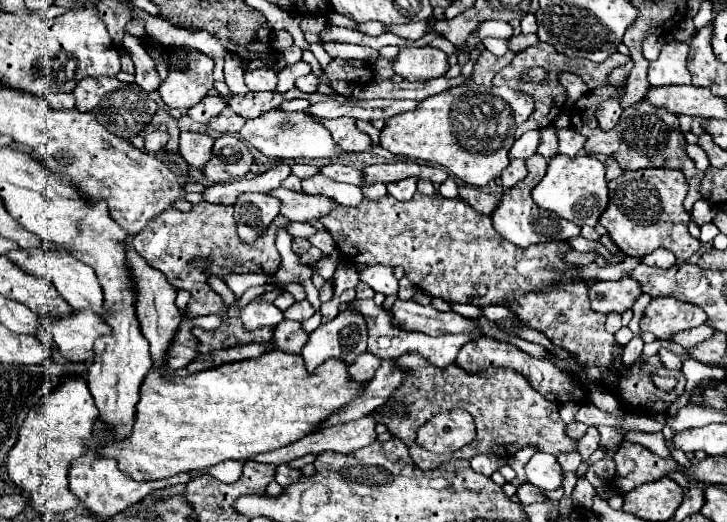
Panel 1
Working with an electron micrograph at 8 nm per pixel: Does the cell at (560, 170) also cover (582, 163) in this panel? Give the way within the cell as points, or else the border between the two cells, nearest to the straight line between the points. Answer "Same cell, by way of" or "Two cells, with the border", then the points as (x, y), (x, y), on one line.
Same cell, by way of (561, 171)

